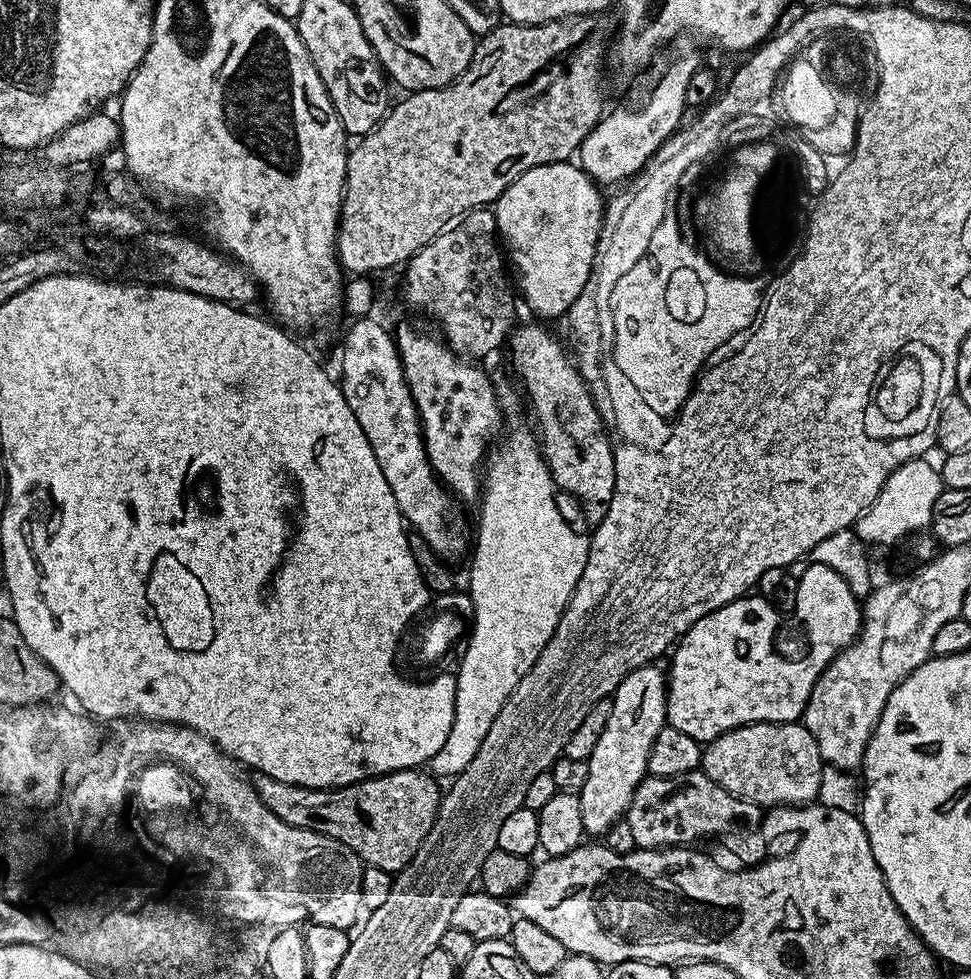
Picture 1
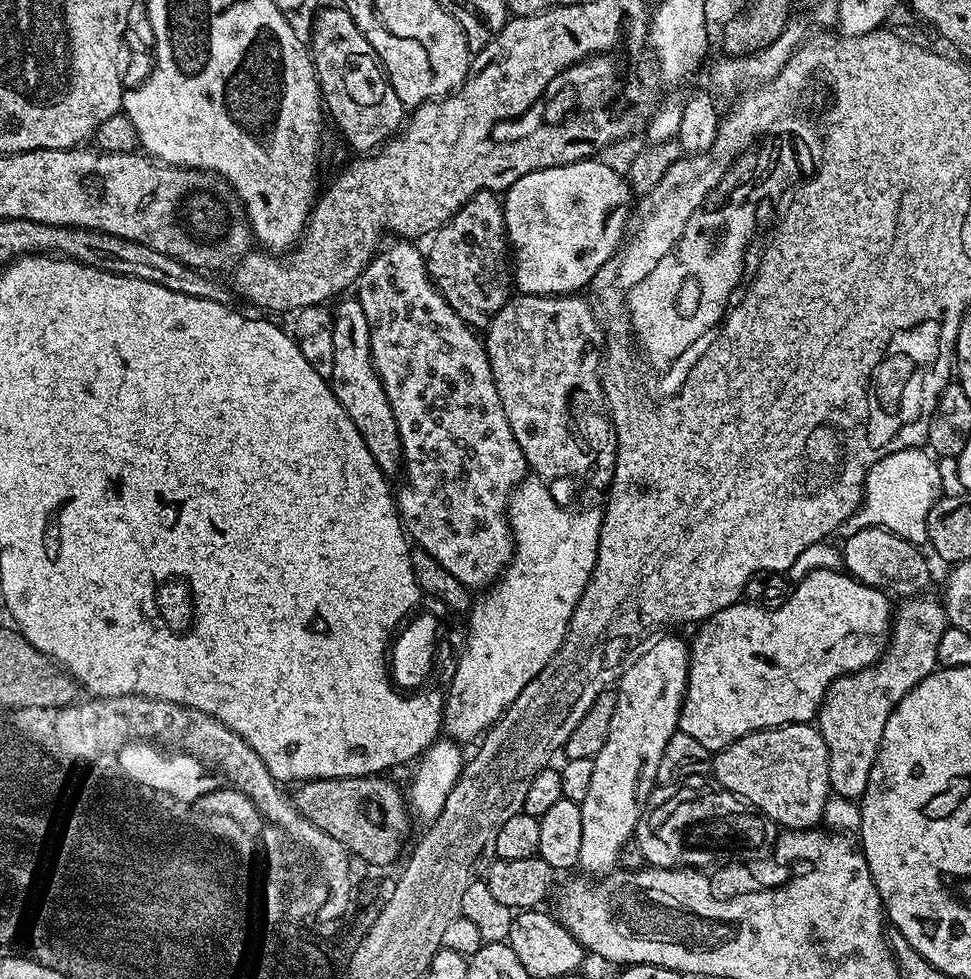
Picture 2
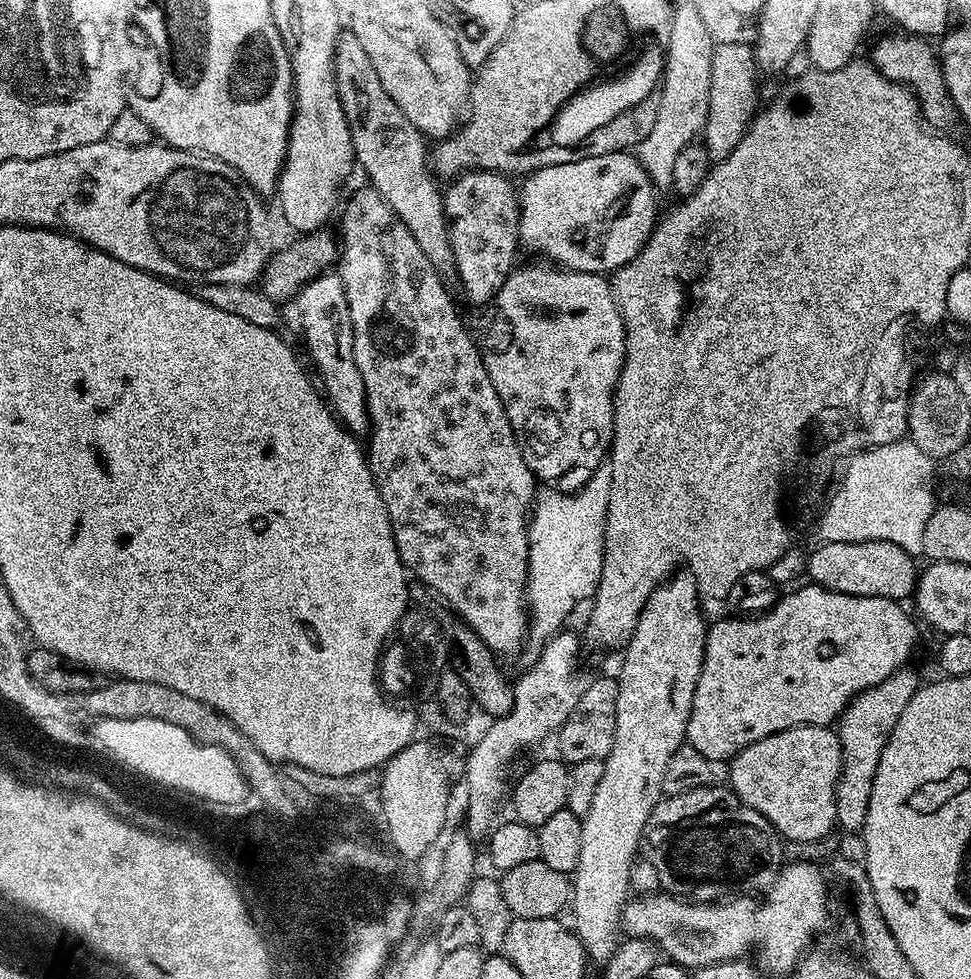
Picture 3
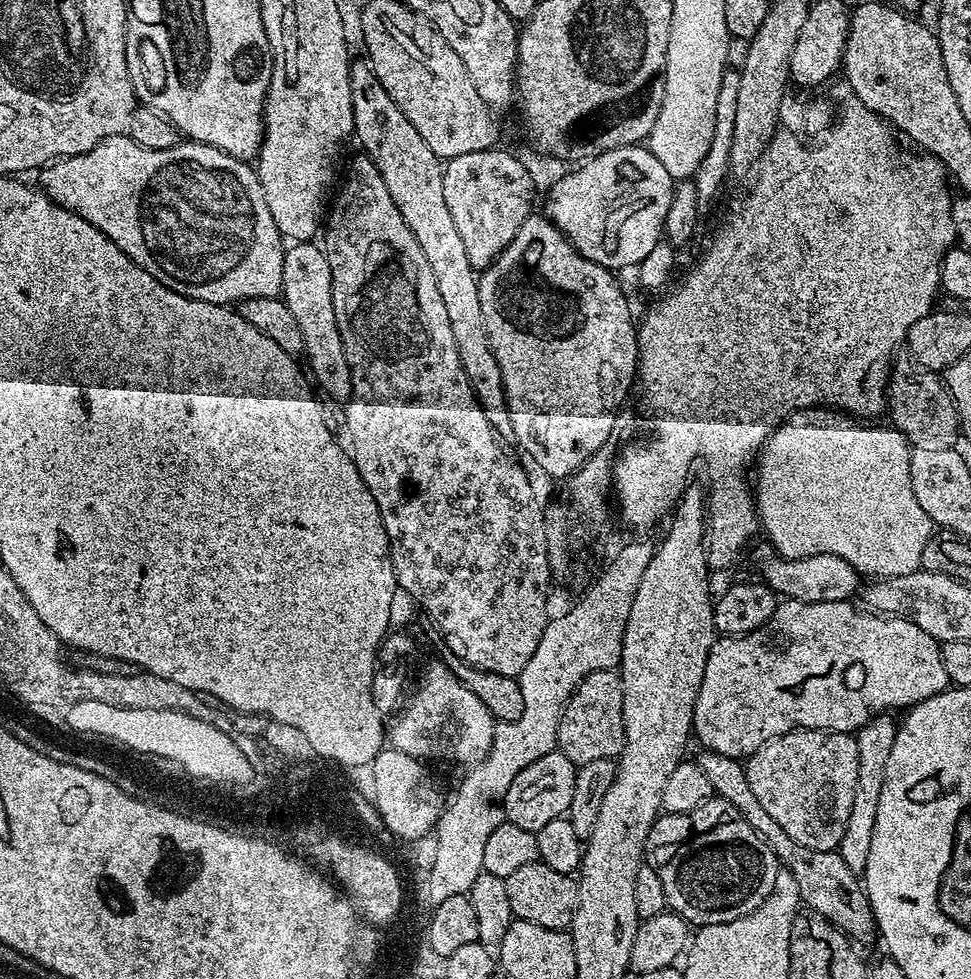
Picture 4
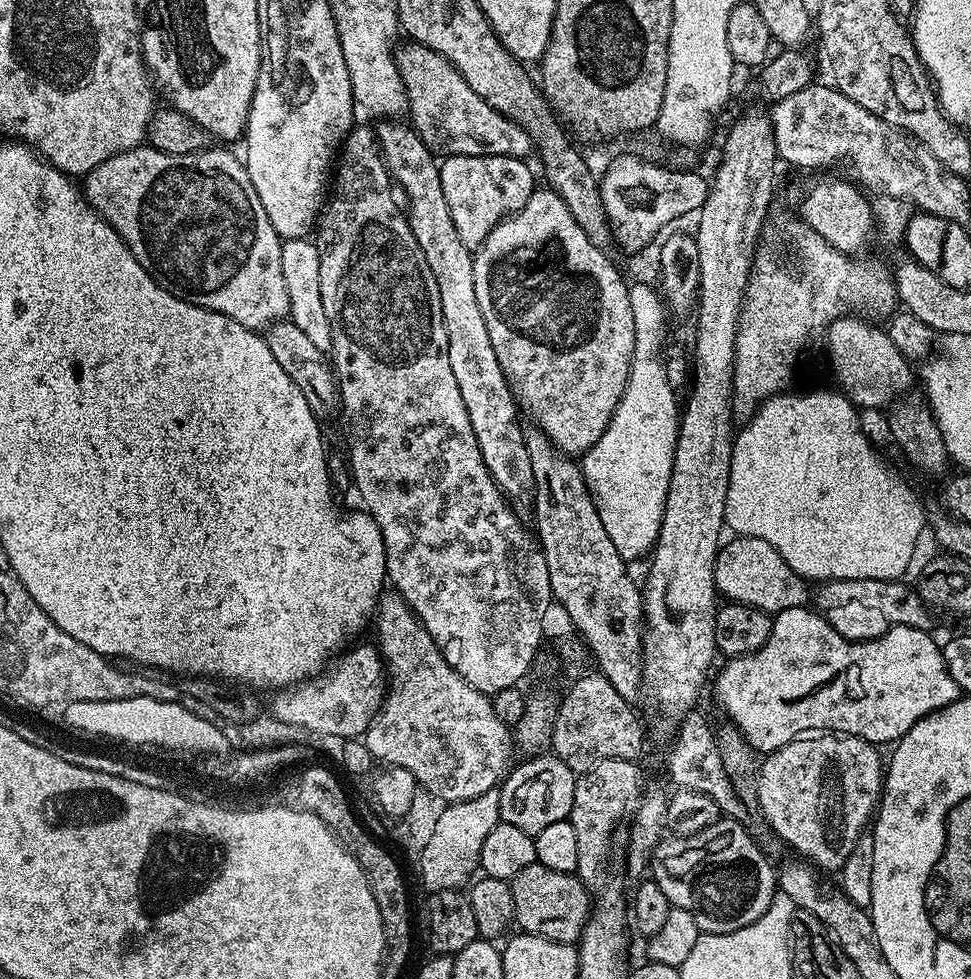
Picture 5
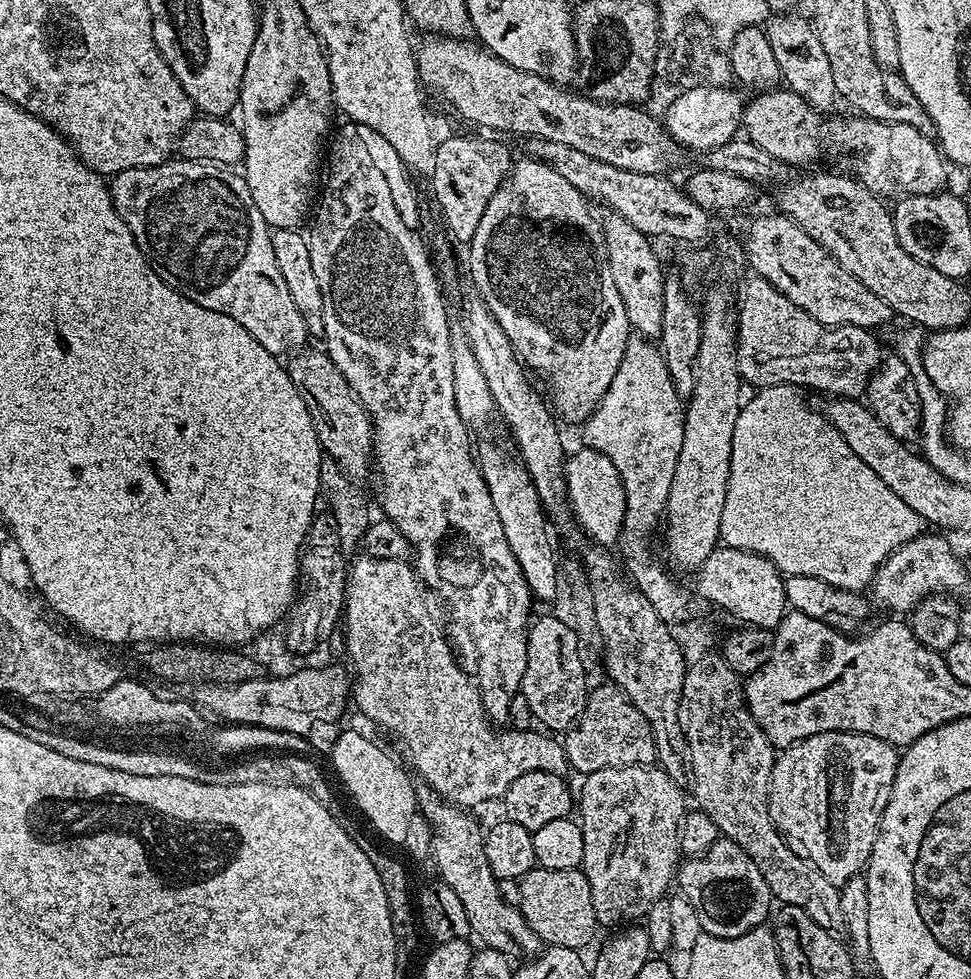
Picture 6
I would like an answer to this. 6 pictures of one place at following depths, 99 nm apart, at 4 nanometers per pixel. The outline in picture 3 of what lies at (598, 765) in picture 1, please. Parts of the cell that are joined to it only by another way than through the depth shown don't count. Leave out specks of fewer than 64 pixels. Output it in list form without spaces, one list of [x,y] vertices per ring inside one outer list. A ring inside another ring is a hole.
[[[687,570],[677,571],[660,583],[654,594],[650,594],[638,618],[638,626],[622,652],[624,661],[618,671],[618,722],[614,730],[614,750],[610,750],[604,761],[602,782],[598,782],[590,810],[582,817],[582,850],[570,884],[570,913],[576,919],[574,931],[592,962],[606,962],[614,954],[622,932],[620,916],[630,899],[630,862],[640,852],[646,818],[650,818],[654,806],[662,798],[666,762],[670,762],[674,750],[685,743],[688,735],[688,719],[704,657],[706,619],[700,613],[700,604],[702,597],[696,588],[696,580]]]

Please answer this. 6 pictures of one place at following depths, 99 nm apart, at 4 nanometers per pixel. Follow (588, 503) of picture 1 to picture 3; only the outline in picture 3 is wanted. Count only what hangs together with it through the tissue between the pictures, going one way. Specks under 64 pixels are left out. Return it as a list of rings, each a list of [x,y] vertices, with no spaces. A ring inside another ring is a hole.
[[[540,262],[544,264],[528,264],[525,268],[521,266],[513,267],[512,273],[506,278],[506,282],[502,286],[502,290],[498,290],[498,294],[492,300],[490,305],[490,311],[492,311],[492,317],[488,320],[488,329],[484,332],[484,344],[482,340],[482,355],[484,358],[484,365],[486,366],[486,374],[490,374],[490,382],[494,386],[494,390],[498,394],[498,398],[502,402],[502,406],[506,410],[506,418],[510,422],[512,432],[516,435],[516,441],[520,447],[520,453],[522,458],[526,462],[526,466],[532,471],[533,476],[540,482],[556,482],[559,476],[564,476],[567,472],[572,472],[575,468],[596,468],[600,463],[605,463],[606,457],[610,452],[610,445],[612,442],[612,397],[616,394],[616,384],[620,381],[620,372],[624,369],[624,355],[626,354],[626,330],[624,329],[624,323],[620,317],[620,312],[616,309],[616,301],[612,298],[612,289],[609,281],[605,279],[603,275],[594,272],[572,272],[569,268],[561,268],[559,266],[553,266],[548,262]]]

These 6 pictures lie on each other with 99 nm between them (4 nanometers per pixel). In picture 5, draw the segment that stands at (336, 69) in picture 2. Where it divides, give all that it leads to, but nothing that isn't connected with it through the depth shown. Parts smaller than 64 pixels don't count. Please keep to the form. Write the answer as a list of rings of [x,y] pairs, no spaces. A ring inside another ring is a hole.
[[[384,118],[375,125],[375,130],[380,155],[402,196],[404,191],[408,199],[408,225],[418,246],[422,246],[422,254],[426,254],[434,282],[438,282],[442,322],[448,335],[450,370],[454,370],[462,402],[466,402],[466,414],[470,414],[470,426],[474,426],[474,438],[478,438],[482,462],[486,462],[486,470],[490,470],[494,482],[508,497],[513,508],[531,509],[535,480],[524,437],[526,428],[524,424],[520,425],[521,413],[512,395],[512,386],[498,362],[498,354],[494,354],[494,346],[490,346],[490,330],[486,330],[482,306],[478,306],[478,298],[474,298],[474,252],[462,243],[462,238],[458,238],[458,230],[454,230],[454,218],[450,218],[450,206],[446,206],[446,194],[442,194],[440,164],[411,123]]]

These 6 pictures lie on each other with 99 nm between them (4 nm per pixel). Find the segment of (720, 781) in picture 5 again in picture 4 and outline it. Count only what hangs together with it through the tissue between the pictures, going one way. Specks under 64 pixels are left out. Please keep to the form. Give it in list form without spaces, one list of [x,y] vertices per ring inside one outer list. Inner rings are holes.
[[[707,750],[699,753],[698,763],[710,778],[710,786],[715,795],[721,796],[726,802],[733,804],[737,810],[754,826],[754,830],[770,846],[777,861],[790,874],[794,874],[794,882],[798,882],[800,899],[811,911],[822,918],[826,918],[835,928],[857,945],[868,944],[877,939],[876,919],[872,916],[872,907],[868,901],[868,894],[864,891],[861,877],[846,862],[842,862],[839,851],[810,850],[810,846],[802,846],[774,822],[774,817],[767,810],[762,810],[758,798],[750,790],[750,782],[746,782],[744,764],[739,760],[731,760],[720,756],[716,752]]]

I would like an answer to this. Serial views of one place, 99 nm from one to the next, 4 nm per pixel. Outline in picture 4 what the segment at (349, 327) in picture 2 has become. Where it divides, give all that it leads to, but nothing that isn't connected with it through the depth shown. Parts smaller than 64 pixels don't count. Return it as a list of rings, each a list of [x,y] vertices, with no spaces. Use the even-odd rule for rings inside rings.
[[[296,242],[285,251],[282,266],[282,299],[286,306],[290,306],[290,314],[294,314],[298,330],[302,330],[303,355],[308,356],[308,364],[312,367],[312,376],[316,379],[317,386],[330,399],[347,402],[352,396],[350,366],[346,362],[342,334],[338,330],[334,314],[330,262],[319,243]]]

